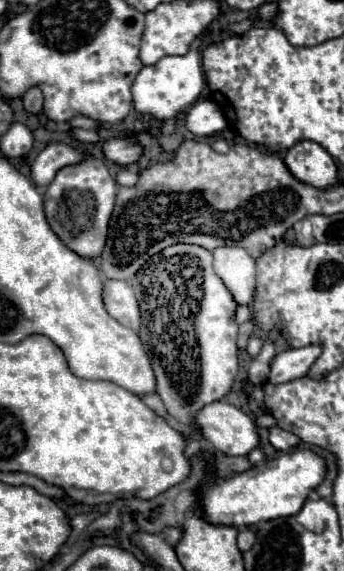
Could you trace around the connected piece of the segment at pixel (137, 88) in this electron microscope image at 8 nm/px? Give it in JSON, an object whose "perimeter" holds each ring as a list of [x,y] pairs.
{"perimeter":[[[192,49],[192,53],[184,57],[162,57],[158,63],[142,67],[140,73],[136,75],[132,85],[134,107],[140,113],[152,113],[160,121],[170,121],[172,117],[188,109],[198,99],[204,85],[206,85],[206,79],[204,79],[198,49]]]}

